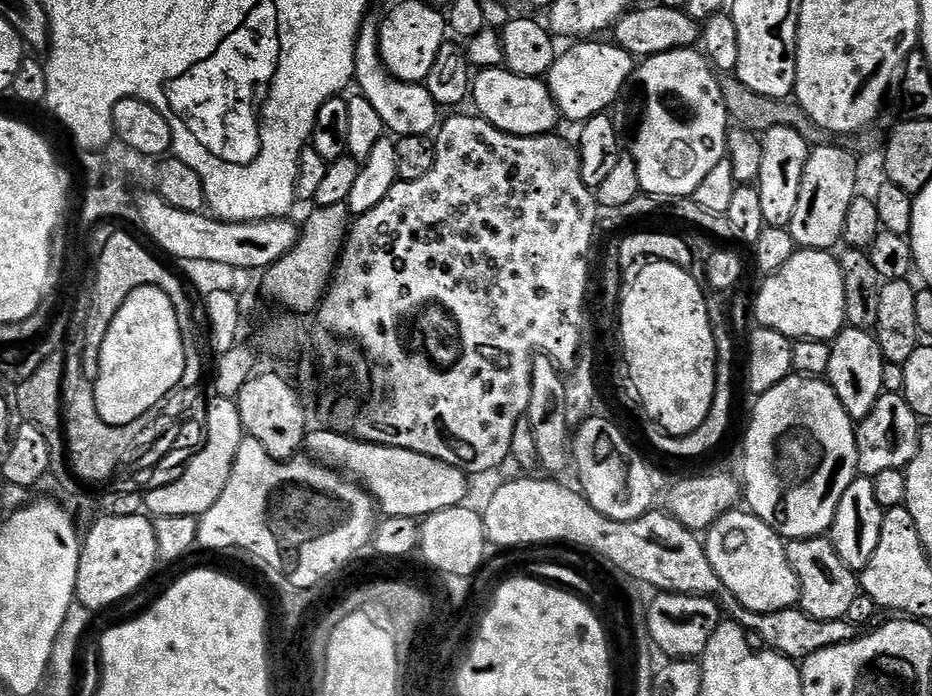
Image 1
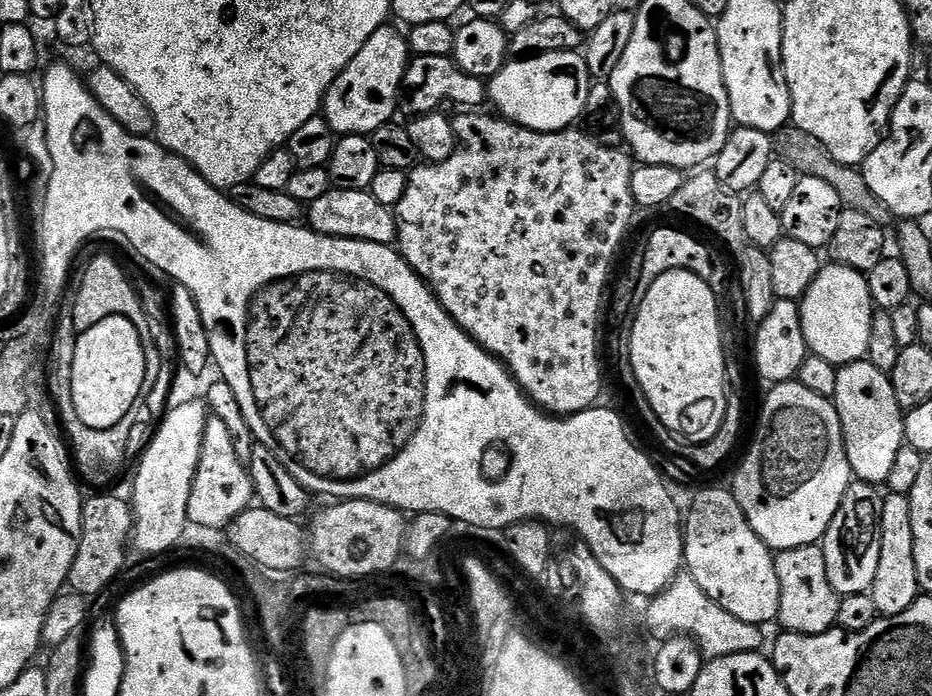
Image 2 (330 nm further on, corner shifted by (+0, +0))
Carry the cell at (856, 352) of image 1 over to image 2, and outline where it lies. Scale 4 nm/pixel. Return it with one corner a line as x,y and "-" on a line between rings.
867,359
855,360
838,371
838,390
834,397
836,413
844,431
846,458
859,483
887,485
898,450
904,447
904,417
889,373
878,370

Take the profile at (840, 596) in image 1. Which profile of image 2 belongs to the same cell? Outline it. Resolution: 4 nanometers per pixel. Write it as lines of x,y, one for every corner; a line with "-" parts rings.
819,543
807,544
791,548
785,552
777,551
776,573
780,587
779,627
786,632
810,634
817,636
829,632
836,627
838,606
841,596
830,586
830,578
826,574
826,558
823,547

